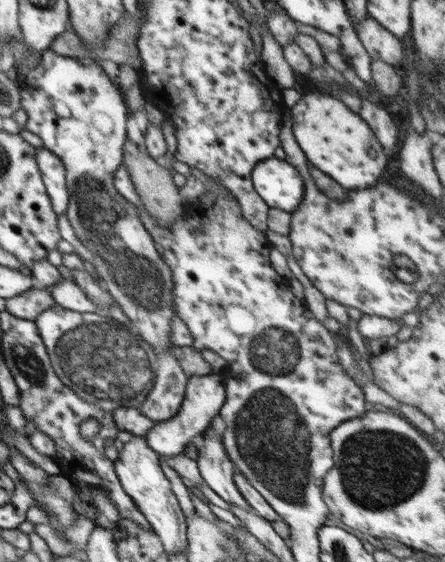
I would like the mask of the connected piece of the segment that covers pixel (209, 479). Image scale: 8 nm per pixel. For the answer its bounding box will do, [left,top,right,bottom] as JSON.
[196,426,256,513]

